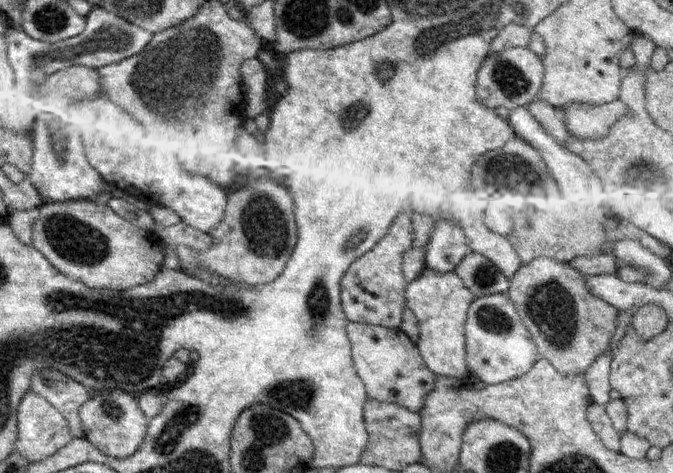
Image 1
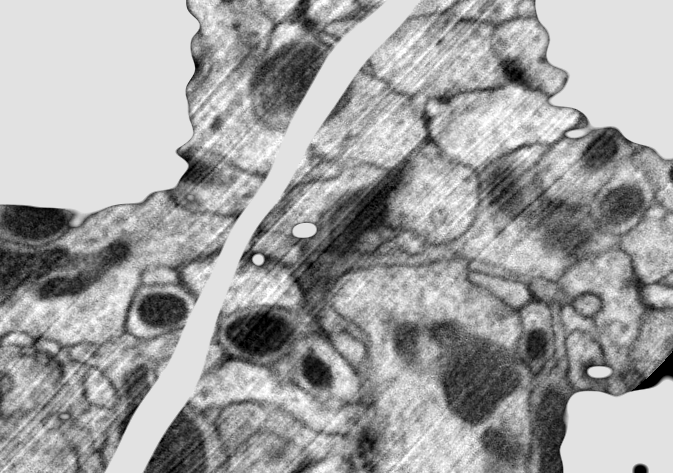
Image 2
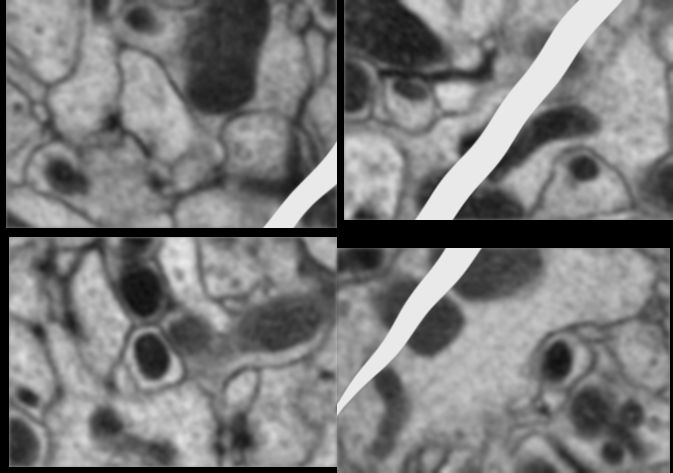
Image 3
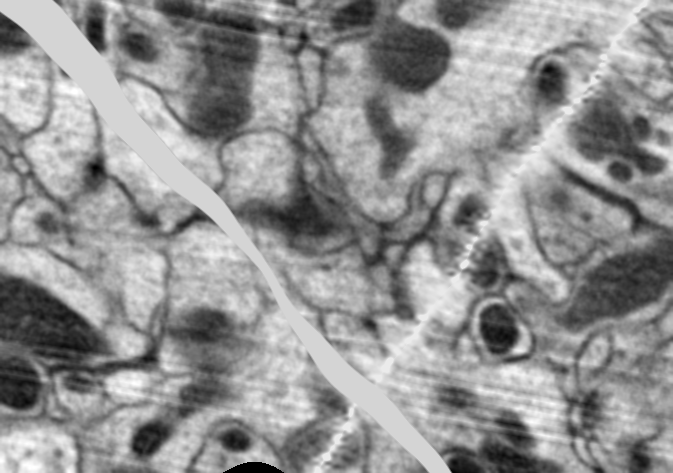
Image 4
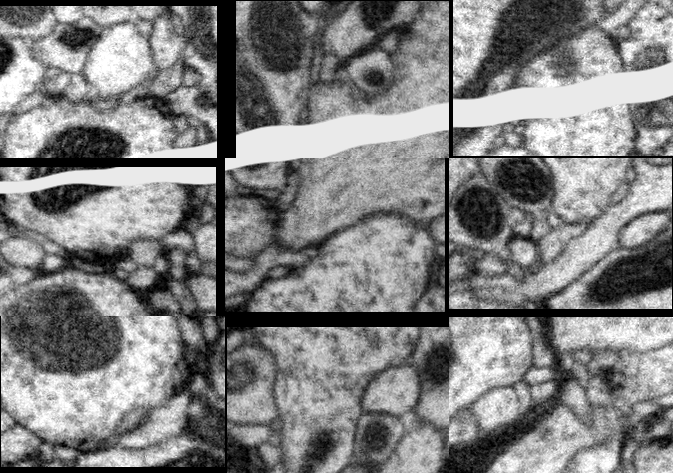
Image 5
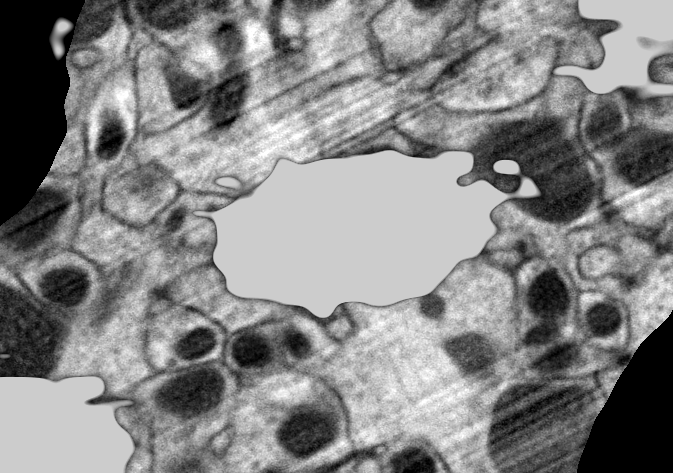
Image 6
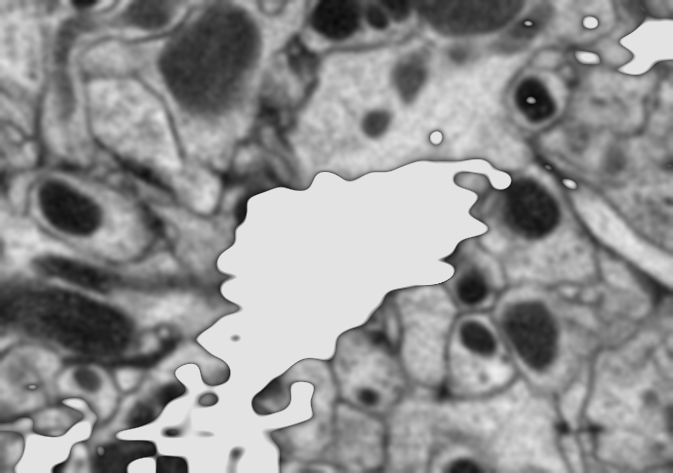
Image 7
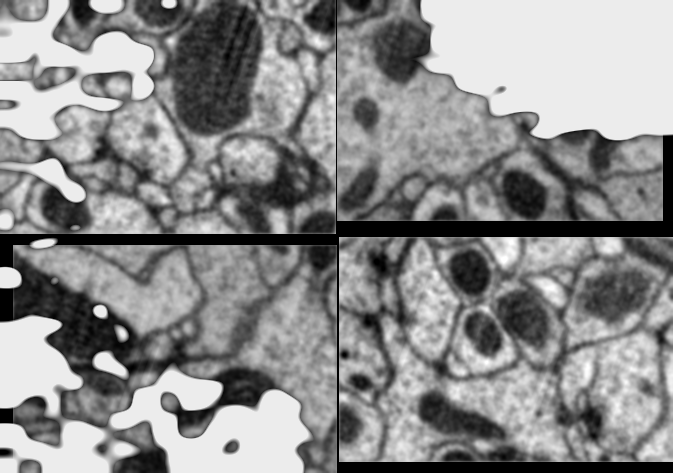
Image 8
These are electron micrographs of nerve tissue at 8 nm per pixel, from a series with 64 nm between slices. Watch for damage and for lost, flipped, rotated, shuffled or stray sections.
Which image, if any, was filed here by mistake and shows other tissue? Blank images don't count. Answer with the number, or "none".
5

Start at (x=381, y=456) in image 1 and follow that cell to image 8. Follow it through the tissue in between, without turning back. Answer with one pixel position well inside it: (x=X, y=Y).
(x=353, y=433)

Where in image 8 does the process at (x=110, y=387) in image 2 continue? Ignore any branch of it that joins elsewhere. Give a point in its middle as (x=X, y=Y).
(x=576, y=373)

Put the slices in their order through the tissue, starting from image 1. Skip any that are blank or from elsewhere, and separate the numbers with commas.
1, 7, 6, 8, 3, 4, 2

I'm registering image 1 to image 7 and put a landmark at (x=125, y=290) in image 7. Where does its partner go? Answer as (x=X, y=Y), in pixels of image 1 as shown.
(x=140, y=315)

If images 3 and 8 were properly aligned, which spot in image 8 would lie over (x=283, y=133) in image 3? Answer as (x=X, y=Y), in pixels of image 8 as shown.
(x=279, y=150)

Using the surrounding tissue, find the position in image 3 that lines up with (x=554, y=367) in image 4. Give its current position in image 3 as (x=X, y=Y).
(x=204, y=393)

